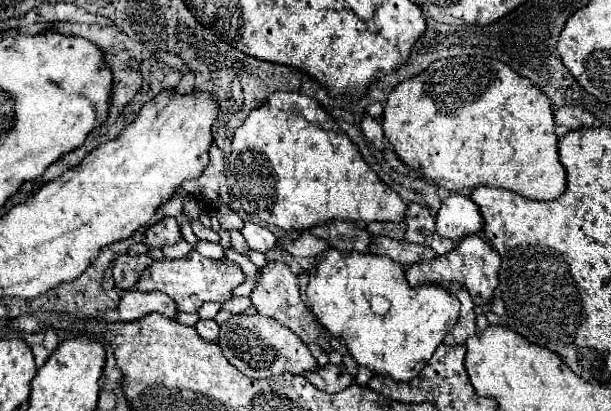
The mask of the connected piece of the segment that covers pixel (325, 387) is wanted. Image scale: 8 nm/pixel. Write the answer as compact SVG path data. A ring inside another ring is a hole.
M328 363L324 367L316 367L316 371L308 371L306 379L312 381L324 393L338 393L354 383L354 377L346 371L344 363L340 365Z

